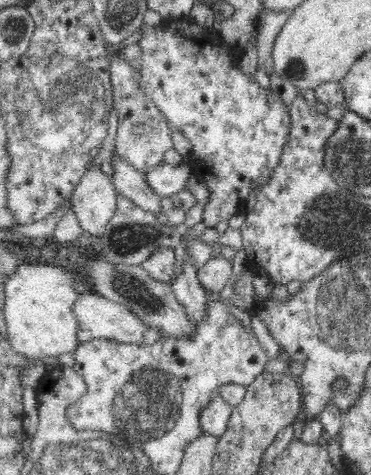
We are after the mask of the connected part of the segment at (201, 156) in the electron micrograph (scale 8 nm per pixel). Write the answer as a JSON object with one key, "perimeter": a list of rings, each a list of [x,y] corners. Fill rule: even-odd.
{"perimeter":[[[180,17],[176,19],[163,19],[160,24],[154,27],[147,26],[143,28],[142,33],[142,39],[140,39],[138,43],[143,52],[143,61],[140,69],[143,90],[145,91],[145,95],[150,98],[155,103],[155,106],[165,115],[169,125],[180,131],[193,145],[194,165],[198,165],[197,176],[199,180],[208,187],[209,191],[209,200],[203,209],[202,221],[207,227],[214,228],[217,223],[228,220],[232,215],[237,215],[238,205],[240,205],[242,201],[245,201],[248,195],[250,195],[250,192],[254,189],[260,189],[262,185],[266,185],[266,183],[270,181],[271,173],[278,165],[283,145],[287,142],[287,137],[290,133],[291,115],[285,108],[286,104],[284,104],[277,95],[271,92],[270,87],[268,90],[262,89],[254,78],[248,78],[248,76],[238,68],[238,66],[240,66],[239,57],[242,55],[242,50],[232,47],[231,45],[226,45],[223,39],[216,32],[212,31],[212,29],[200,26],[188,17]]]}

